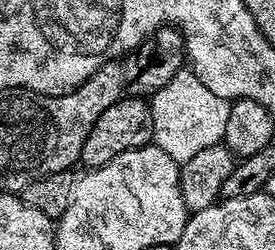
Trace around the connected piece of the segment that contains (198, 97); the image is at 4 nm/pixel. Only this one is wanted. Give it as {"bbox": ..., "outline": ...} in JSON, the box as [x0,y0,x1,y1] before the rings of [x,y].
{"bbox":[151,70,230,165],"outline":[[[183,70],[151,98],[153,109],[153,143],[163,154],[171,154],[178,165],[186,164],[199,150],[215,146],[225,139],[230,101],[211,94],[191,70]]]}

